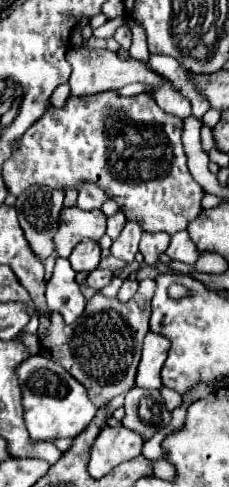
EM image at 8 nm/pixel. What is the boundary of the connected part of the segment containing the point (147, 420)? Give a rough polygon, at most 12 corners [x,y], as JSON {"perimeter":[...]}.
{"perimeter":[[131,388],[121,426],[153,438],[171,422],[159,390]]}

